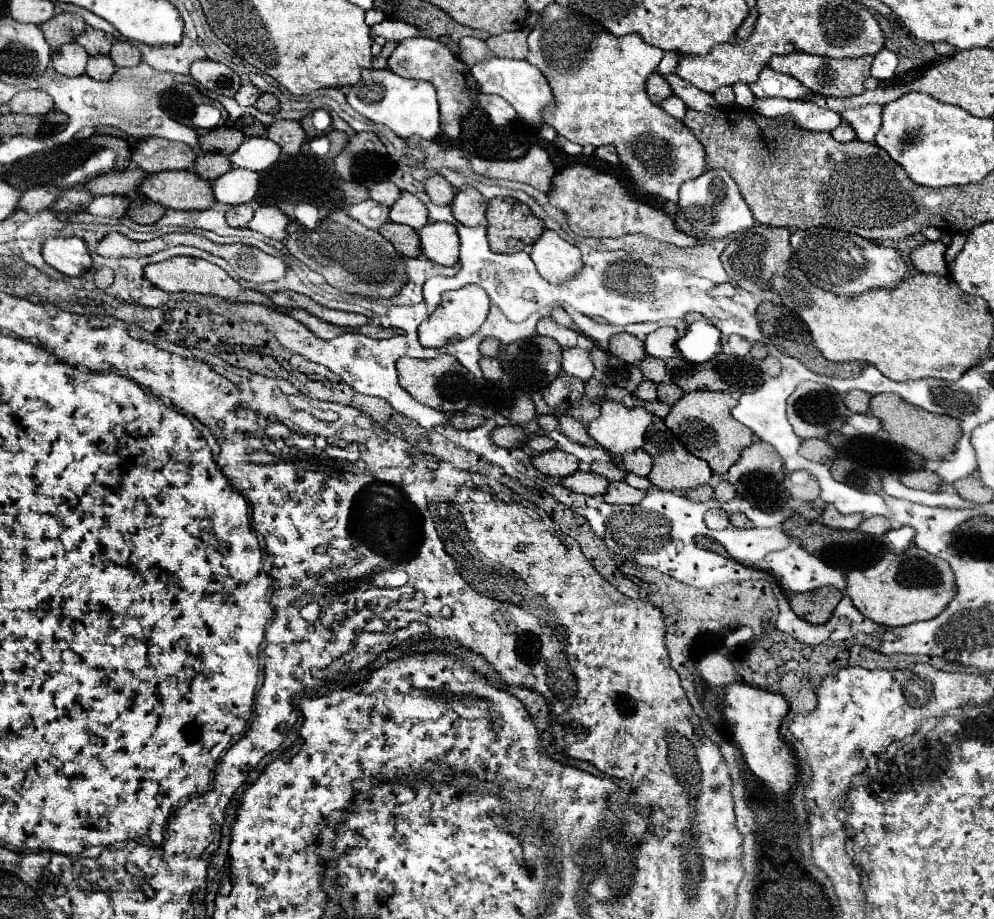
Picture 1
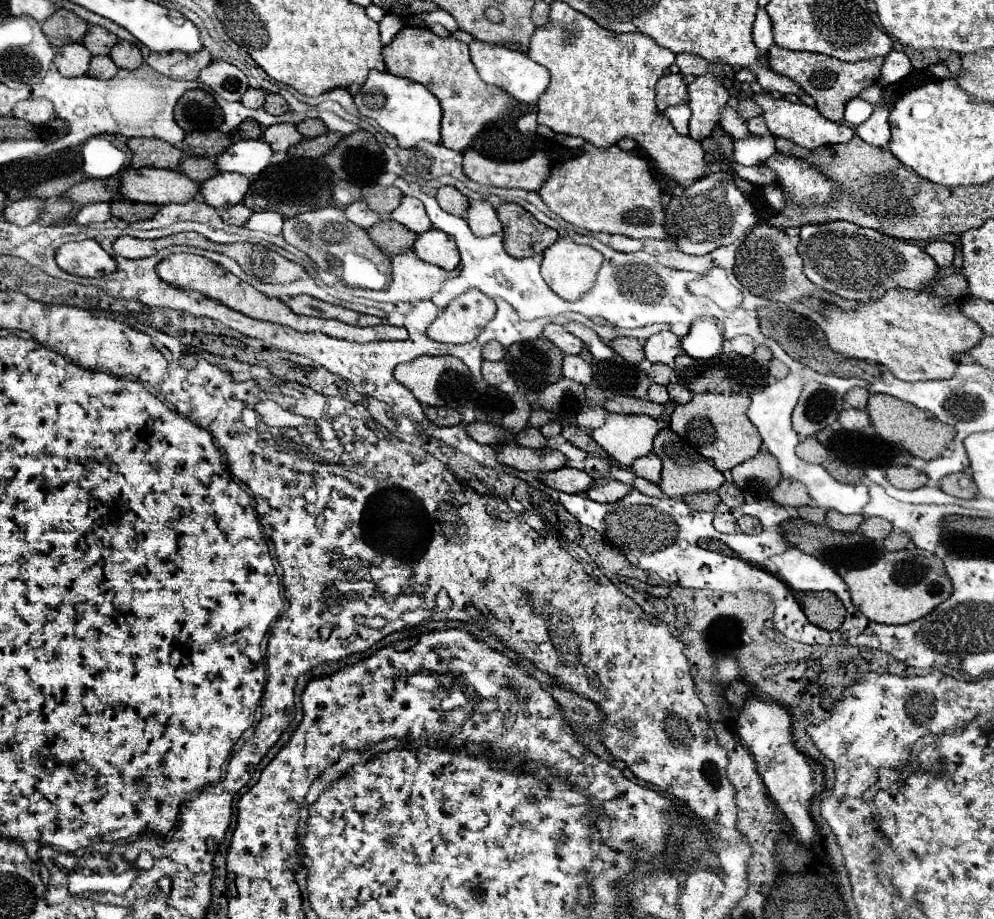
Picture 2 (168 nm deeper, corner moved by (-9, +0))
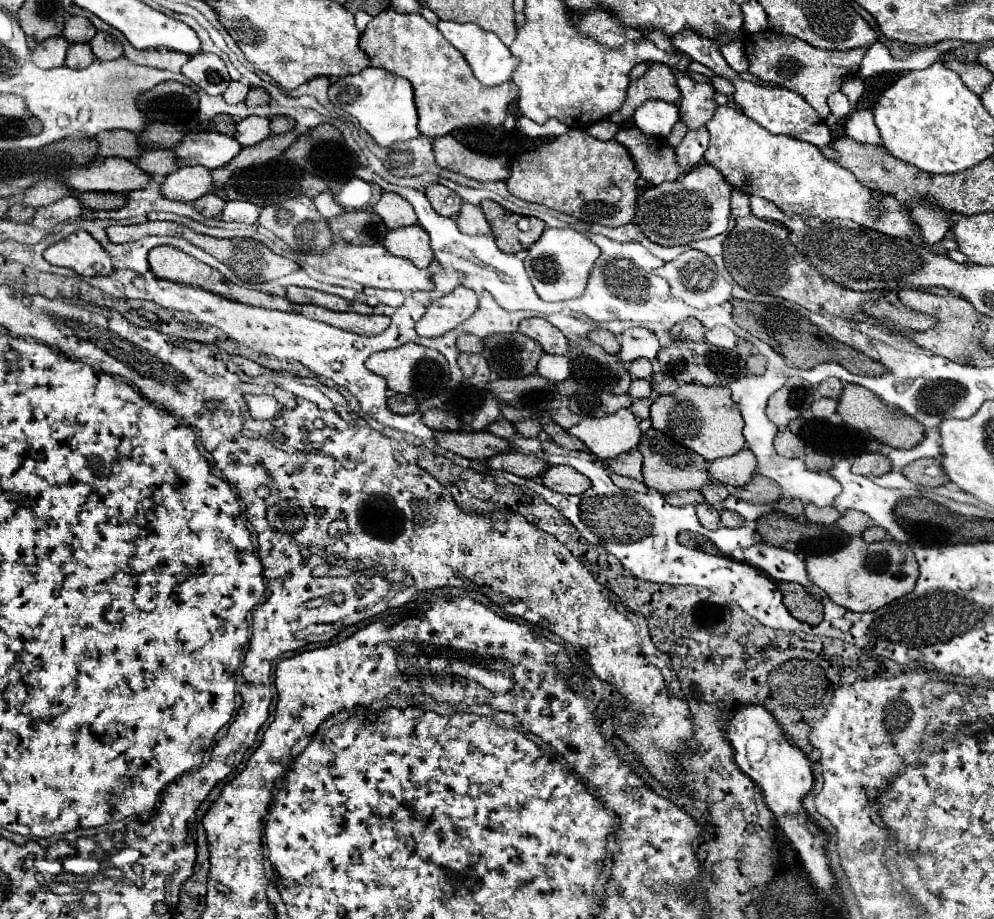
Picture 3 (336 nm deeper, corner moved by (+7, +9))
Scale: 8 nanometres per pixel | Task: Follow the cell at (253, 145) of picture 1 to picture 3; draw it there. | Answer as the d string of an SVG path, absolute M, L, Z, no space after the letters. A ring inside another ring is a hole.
M190 132L174 148L178 166L204 166L208 170L226 166L242 146L218 132Z

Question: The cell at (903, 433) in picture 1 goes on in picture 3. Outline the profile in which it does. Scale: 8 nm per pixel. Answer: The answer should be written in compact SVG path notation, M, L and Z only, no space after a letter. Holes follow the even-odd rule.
M846 384L840 398L838 398L838 408L836 412L842 416L842 422L872 434L878 442L888 444L892 448L912 448L916 446L922 438L924 438L924 428L922 424L918 424L918 420L914 420L912 416L904 414L900 408L892 408L888 404L880 404L880 400L876 400L874 392L870 392L864 386L858 384Z

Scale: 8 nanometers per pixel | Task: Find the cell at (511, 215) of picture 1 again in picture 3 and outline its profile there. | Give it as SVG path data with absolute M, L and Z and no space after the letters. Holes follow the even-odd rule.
M484 200L480 204L480 208L482 208L484 216L488 218L488 222L492 226L492 232L494 232L494 238L496 238L496 244L502 252L516 254L520 250L528 250L540 238L540 234L546 228L546 224L542 220L530 218L530 230L522 232L518 228L518 220L522 216L502 208L500 204L496 204L492 200Z

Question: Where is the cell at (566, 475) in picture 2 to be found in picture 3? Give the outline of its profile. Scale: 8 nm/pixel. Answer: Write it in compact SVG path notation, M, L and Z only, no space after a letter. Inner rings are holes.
M508 452L508 454L496 454L486 460L486 466L492 470L506 470L516 476L524 478L534 478L540 476L548 464L540 458L534 458L530 454L518 454L518 452Z

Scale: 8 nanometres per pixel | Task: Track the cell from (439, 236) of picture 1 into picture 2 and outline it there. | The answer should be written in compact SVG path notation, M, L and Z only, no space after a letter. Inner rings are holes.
M430 229L422 235L418 235L418 241L414 243L416 255L432 265L438 265L442 269L456 269L460 263L460 255L456 249L456 241L448 237L448 233Z

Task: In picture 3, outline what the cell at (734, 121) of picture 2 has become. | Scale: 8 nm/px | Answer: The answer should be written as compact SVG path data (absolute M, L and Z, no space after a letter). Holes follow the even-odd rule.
M718 106L712 120L706 124L706 130L710 132L710 146L704 154L706 162L714 166L730 186L744 194L770 200L786 216L818 216L824 222L836 218L852 220L864 228L894 238L908 238L914 232L914 222L908 210L904 210L892 194L862 186L850 170L824 158L810 142L770 134L732 106Z

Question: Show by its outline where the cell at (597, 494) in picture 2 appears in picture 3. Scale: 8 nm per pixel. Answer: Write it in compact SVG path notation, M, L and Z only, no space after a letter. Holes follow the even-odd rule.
M550 466L540 474L540 480L546 488L560 494L582 494L590 488L590 480L570 466Z

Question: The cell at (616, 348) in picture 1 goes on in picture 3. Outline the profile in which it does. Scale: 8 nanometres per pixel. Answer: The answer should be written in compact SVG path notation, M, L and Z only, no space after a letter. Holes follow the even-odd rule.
M592 330L588 334L588 338L608 354L618 354L620 352L620 344L618 344L616 336L612 332L608 332L608 330Z

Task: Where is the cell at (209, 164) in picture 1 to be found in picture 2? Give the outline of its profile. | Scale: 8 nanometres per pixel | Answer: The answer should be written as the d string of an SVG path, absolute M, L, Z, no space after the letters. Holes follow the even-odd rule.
M186 157L180 165L180 171L198 183L208 181L208 177L214 177L216 173L220 173L216 169L216 161L210 157Z

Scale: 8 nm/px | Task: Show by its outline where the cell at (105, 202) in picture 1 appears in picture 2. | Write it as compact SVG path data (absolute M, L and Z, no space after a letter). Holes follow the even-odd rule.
M92 203L80 209L80 213L74 217L74 223L90 225L94 221L108 221L108 219L112 219L110 203Z

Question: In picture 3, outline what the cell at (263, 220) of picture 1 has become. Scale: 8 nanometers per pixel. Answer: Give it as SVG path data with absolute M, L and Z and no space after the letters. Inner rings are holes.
M226 202L220 218L224 222L244 222L244 224L254 224L258 220L260 208L252 202Z

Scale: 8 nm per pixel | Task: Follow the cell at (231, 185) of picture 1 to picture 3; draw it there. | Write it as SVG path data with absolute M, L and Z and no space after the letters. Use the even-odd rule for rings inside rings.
M178 168L168 174L160 186L160 194L166 200L194 202L212 190L212 174L208 168Z

